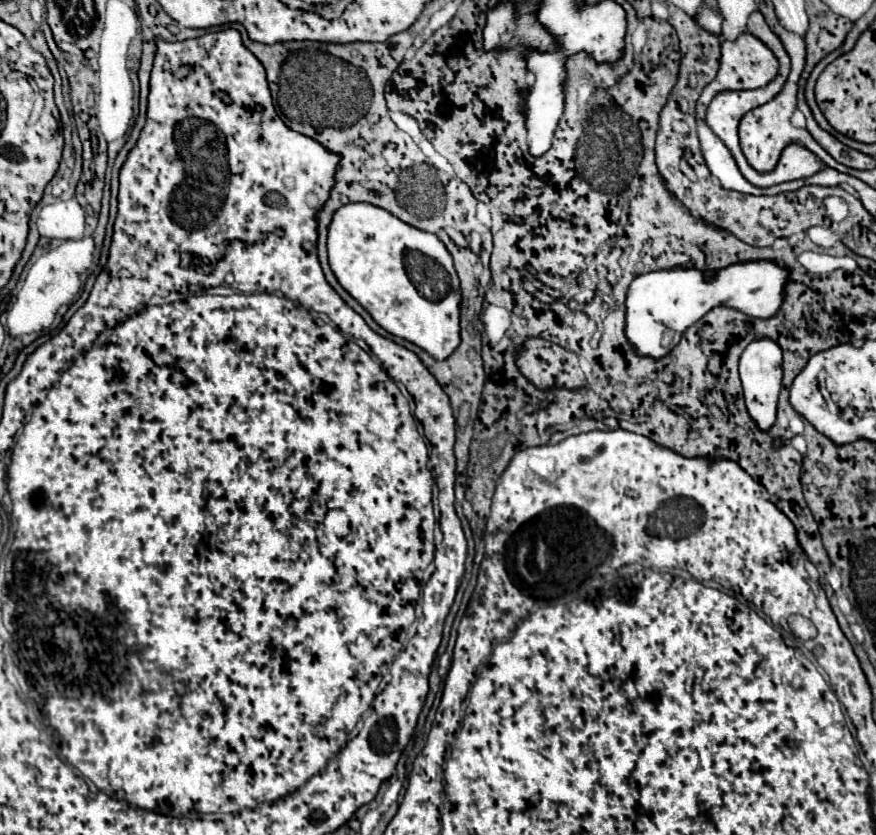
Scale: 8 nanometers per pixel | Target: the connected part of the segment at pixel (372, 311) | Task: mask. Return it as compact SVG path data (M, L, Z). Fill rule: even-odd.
M349 203L333 215L333 221L329 225L327 247L329 265L337 275L339 283L359 305L369 311L369 315L385 331L415 343L437 361L447 359L457 349L457 345L461 343L459 277L451 263L451 253L433 233L411 227L381 207L369 203Z

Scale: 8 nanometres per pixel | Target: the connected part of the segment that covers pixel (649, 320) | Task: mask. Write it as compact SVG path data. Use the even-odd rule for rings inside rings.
M745 261L745 263L733 263L727 265L723 269L717 269L715 275L711 279L705 279L705 273L701 269L695 267L671 267L671 269L659 269L659 271L651 271L645 275L639 275L627 293L627 329L625 335L631 341L631 345L635 347L635 351L639 355L649 355L649 357L663 357L667 355L681 339L683 331L693 325L695 321L699 321L707 311L711 311L713 307L731 307L737 309L749 317L757 317L757 319L769 319L773 317L785 297L785 285L789 281L789 269L777 265L777 261Z

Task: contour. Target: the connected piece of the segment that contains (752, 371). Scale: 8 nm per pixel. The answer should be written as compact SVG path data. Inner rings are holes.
M755 339L747 345L747 349L741 355L739 361L739 375L743 381L743 391L745 391L745 403L749 409L749 415L757 423L759 429L767 431L775 423L775 413L777 413L777 397L781 389L781 379L783 379L783 351L773 339Z

